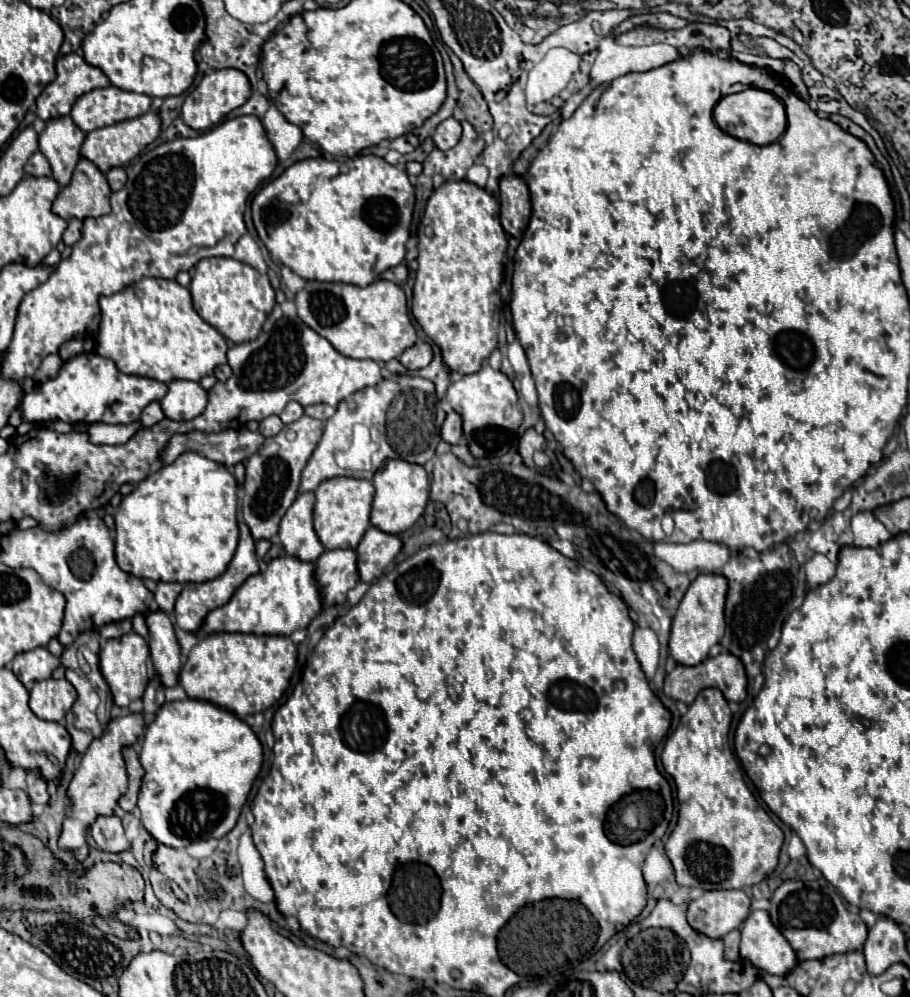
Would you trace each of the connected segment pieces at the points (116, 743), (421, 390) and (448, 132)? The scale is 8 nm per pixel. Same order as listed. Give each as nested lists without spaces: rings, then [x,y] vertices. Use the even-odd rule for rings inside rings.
[[[142,713],[112,719],[106,733],[100,739],[94,739],[88,751],[84,753],[82,763],[76,769],[66,791],[70,799],[70,815],[64,819],[62,833],[58,839],[58,847],[68,849],[76,861],[84,861],[88,857],[88,833],[96,817],[114,815],[114,809],[118,807],[118,799],[126,793],[128,779],[126,779],[126,765],[122,759],[122,747],[134,745],[142,733],[144,733]]]
[[[396,375],[390,379],[382,379],[374,387],[366,387],[366,389],[352,393],[352,397],[346,397],[344,401],[340,401],[336,413],[326,421],[324,435],[302,471],[298,493],[314,491],[326,479],[352,475],[352,471],[336,465],[334,451],[340,449],[342,445],[348,445],[354,423],[362,423],[370,427],[370,437],[380,447],[374,453],[374,463],[372,463],[372,467],[378,469],[386,459],[404,459],[410,463],[424,465],[436,453],[436,445],[442,441],[440,427],[442,427],[444,417],[446,415],[440,407],[432,381],[422,379],[422,377]]]
[[[448,117],[446,121],[442,121],[438,127],[436,127],[436,133],[432,135],[434,143],[438,149],[446,151],[446,149],[452,149],[458,139],[460,139],[460,133],[462,133],[462,125],[458,119],[454,117]]]

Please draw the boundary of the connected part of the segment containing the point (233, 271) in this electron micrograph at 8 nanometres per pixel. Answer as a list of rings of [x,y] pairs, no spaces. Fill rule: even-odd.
[[[210,257],[198,261],[190,293],[196,313],[234,343],[256,339],[276,303],[268,275],[230,257]]]

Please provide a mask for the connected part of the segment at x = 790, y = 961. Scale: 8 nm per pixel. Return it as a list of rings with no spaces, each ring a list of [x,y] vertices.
[[[752,911],[742,925],[740,957],[764,973],[784,977],[796,965],[796,953],[772,925],[766,911]]]

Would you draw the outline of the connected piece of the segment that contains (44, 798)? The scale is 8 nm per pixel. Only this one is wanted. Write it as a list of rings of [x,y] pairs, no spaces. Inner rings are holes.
[[[28,771],[28,797],[32,803],[48,803],[48,783],[40,777],[40,771]]]

